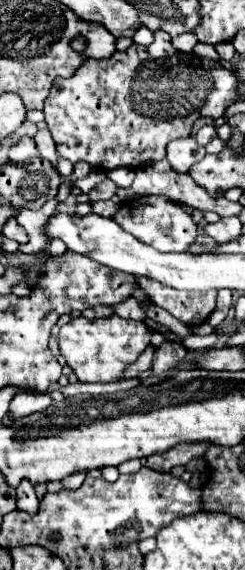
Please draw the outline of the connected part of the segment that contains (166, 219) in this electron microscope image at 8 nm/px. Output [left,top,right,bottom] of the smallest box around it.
[113,197,197,251]

